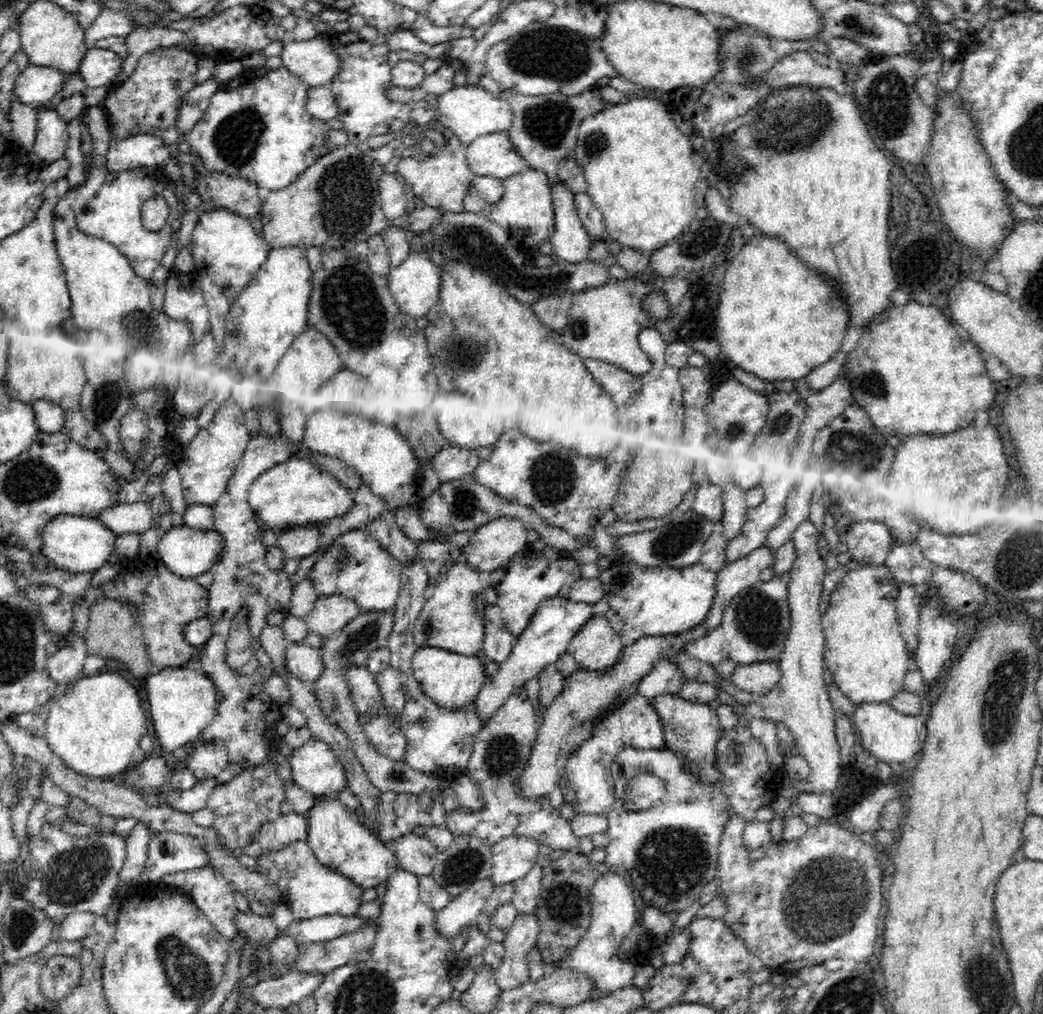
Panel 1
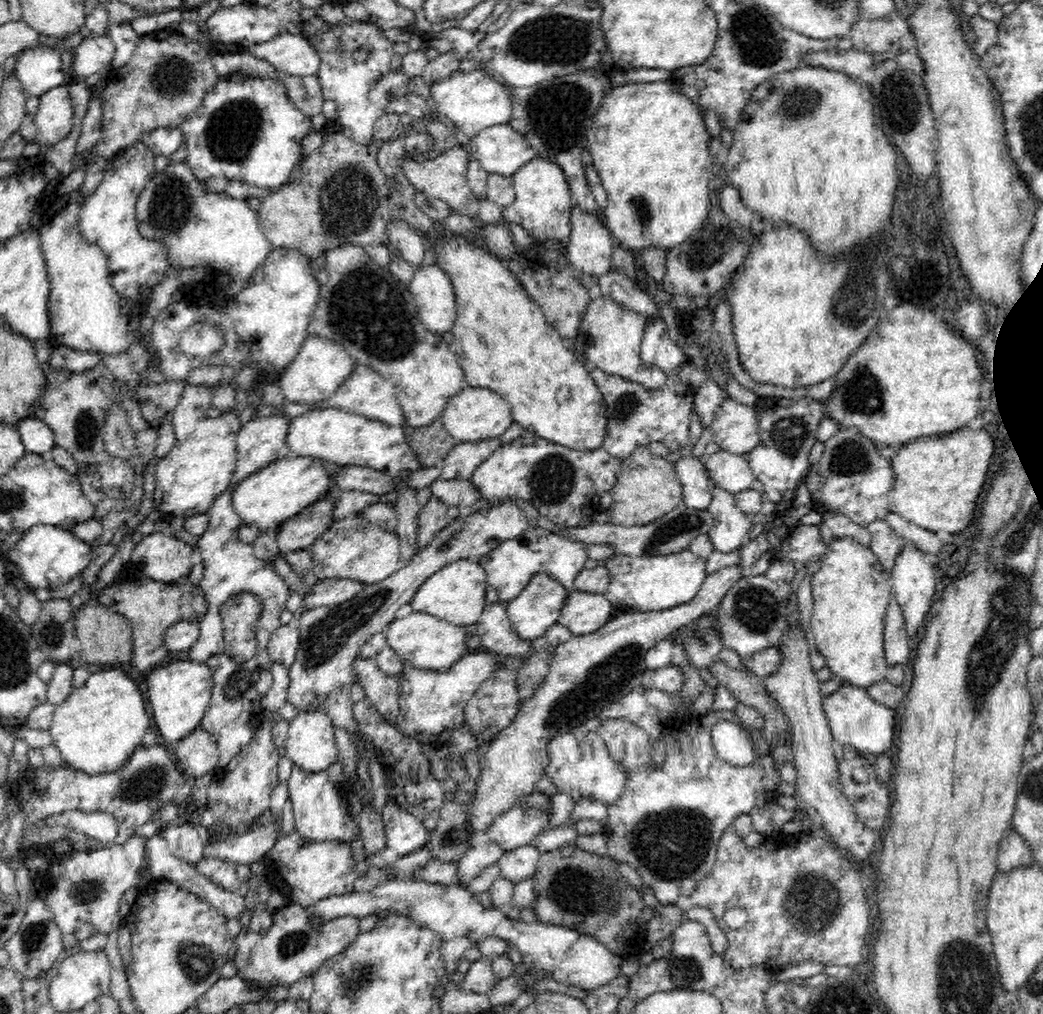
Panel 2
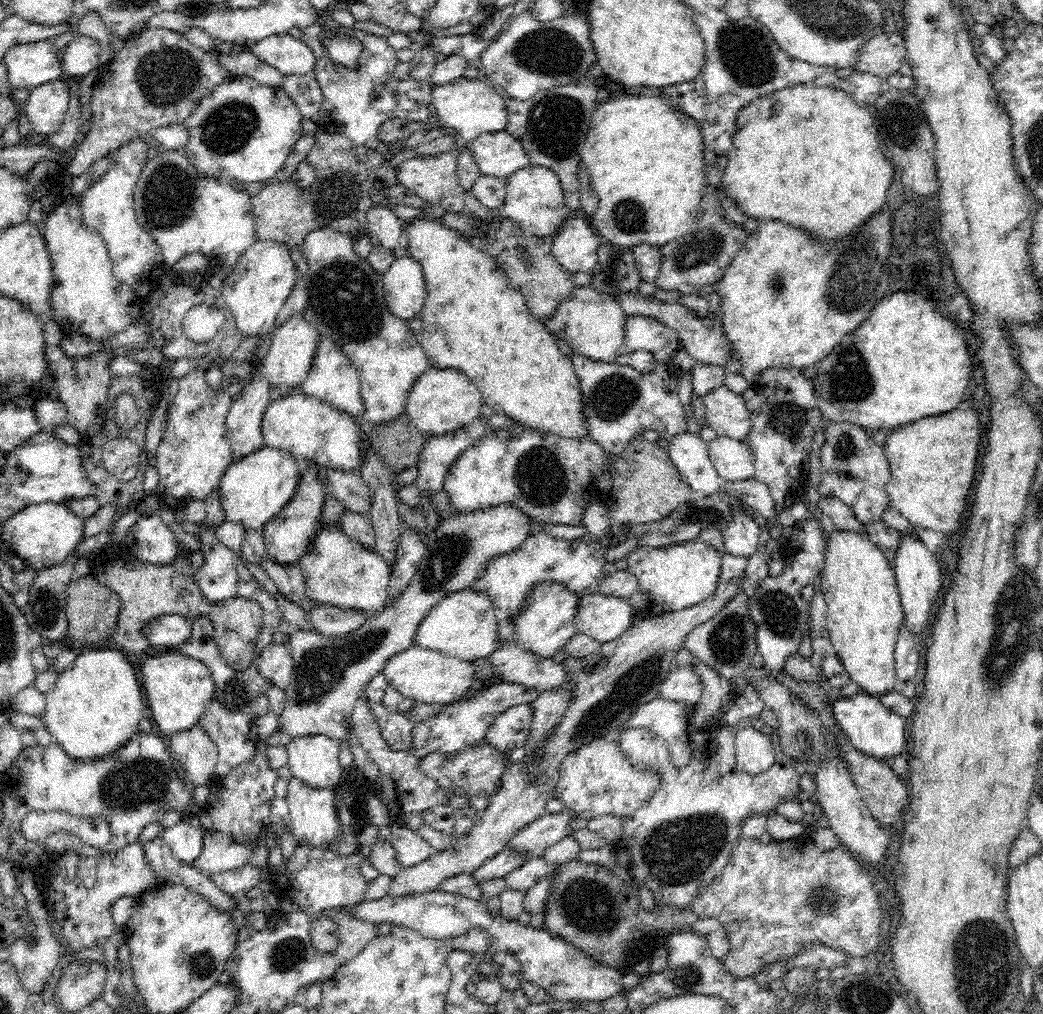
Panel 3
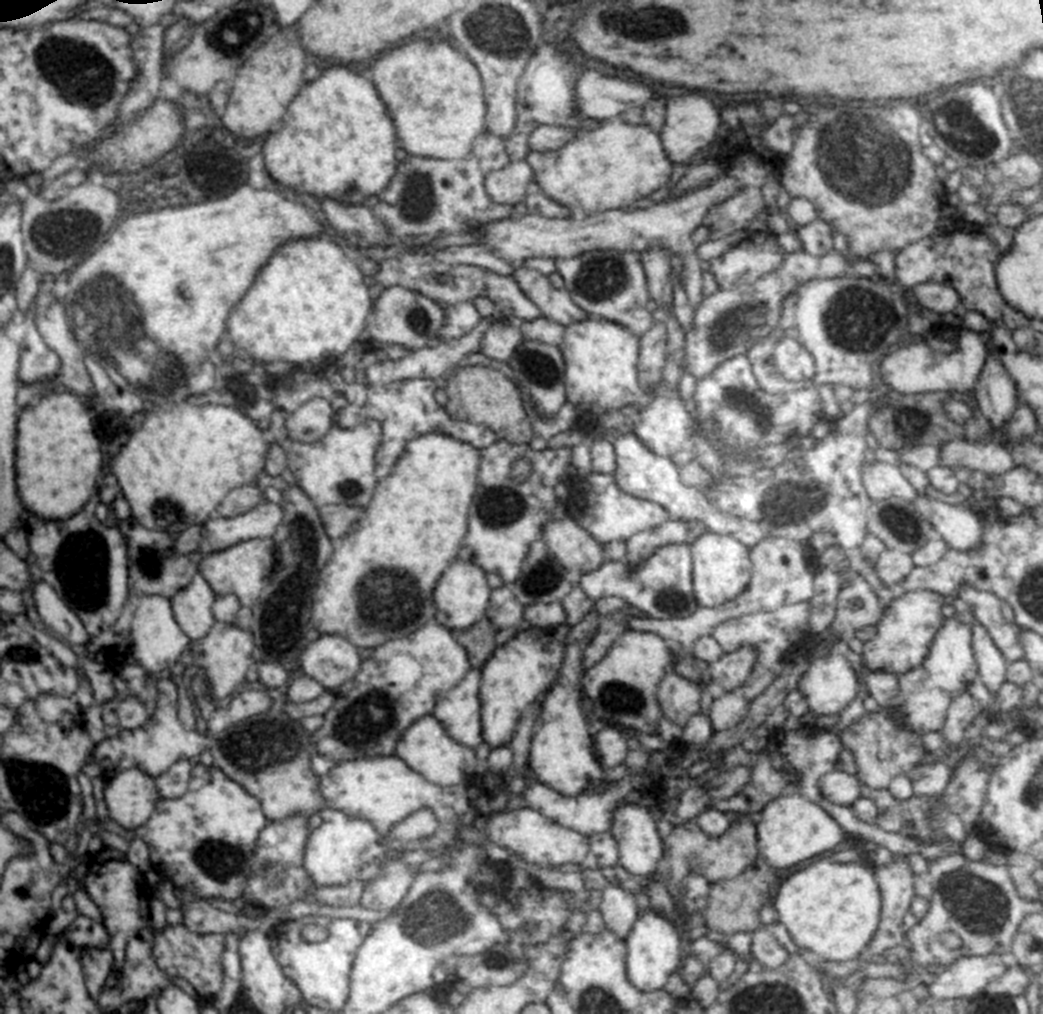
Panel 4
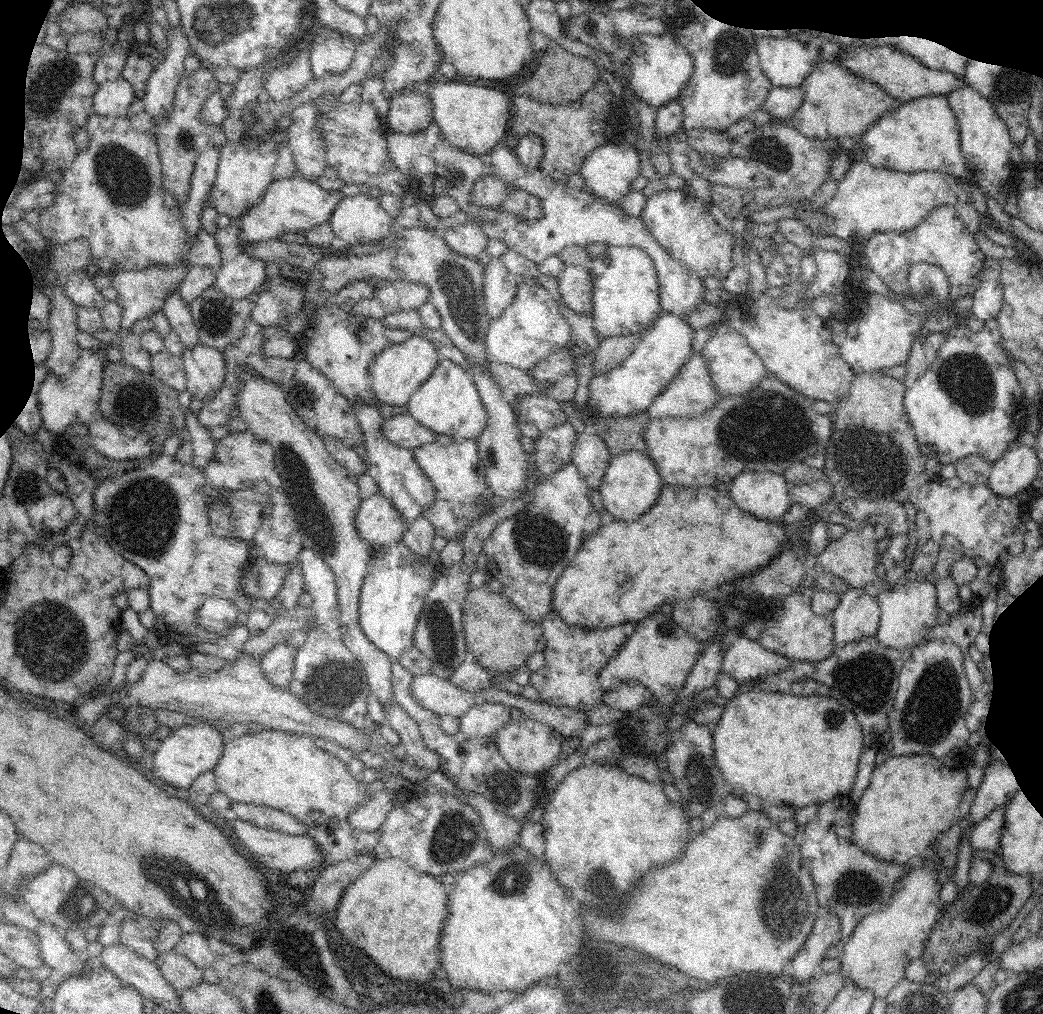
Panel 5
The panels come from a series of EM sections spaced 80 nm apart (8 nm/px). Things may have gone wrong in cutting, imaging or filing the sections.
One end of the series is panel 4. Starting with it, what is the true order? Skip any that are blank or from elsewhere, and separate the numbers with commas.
4, 1, 5, 2, 3

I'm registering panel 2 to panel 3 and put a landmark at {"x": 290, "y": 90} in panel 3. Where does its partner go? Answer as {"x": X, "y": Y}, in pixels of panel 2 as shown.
{"x": 290, "y": 89}

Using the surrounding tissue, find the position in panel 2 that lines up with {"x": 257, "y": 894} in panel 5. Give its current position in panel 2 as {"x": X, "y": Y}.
{"x": 967, "y": 606}

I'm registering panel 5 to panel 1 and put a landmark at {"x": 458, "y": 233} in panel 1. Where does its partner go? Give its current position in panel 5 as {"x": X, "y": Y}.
{"x": 796, "y": 554}

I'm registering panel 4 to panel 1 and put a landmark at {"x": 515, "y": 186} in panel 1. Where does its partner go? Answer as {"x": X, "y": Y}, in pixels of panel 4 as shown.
{"x": 218, "y": 582}

